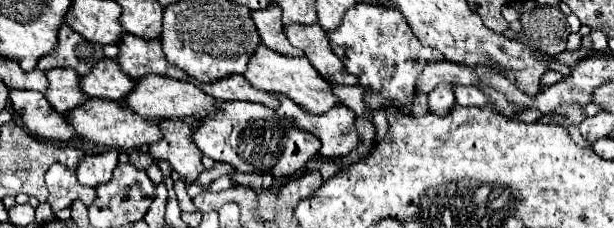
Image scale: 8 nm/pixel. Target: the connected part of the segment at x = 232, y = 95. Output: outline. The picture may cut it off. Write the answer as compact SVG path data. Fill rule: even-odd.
M244 75L224 77L224 81L216 81L212 85L202 85L200 89L204 89L208 95L212 95L220 101L254 101L254 103L262 103L270 109L280 107L280 101L276 97L268 95L268 91L260 91L254 85L250 85L250 81L246 81Z

